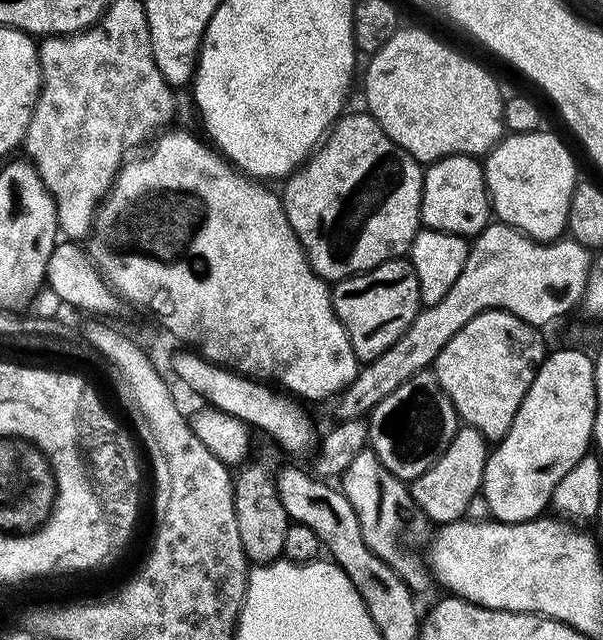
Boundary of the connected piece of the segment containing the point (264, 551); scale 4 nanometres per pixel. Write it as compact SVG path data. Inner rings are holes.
M249 461L236 472L233 479L233 496L235 497L235 521L239 521L239 541L243 541L243 553L250 564L264 565L275 563L282 558L284 553L284 542L287 531L291 524L287 509L283 509L283 501L277 492L277 481L274 468L269 468L265 463L253 463Z

